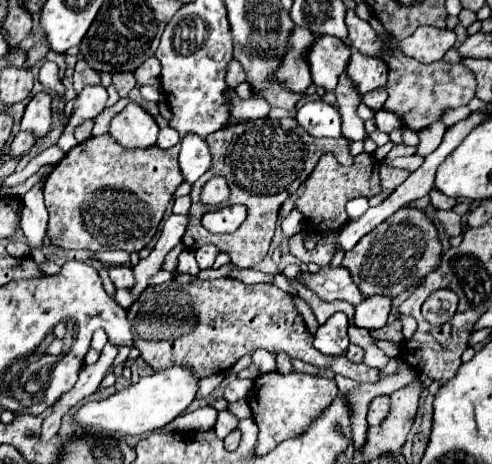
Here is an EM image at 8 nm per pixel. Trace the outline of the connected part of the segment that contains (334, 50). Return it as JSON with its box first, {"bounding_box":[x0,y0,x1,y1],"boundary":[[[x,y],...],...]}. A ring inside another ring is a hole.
{"bounding_box":[309,35,351,91],"boundary":[[[319,35],[317,43],[309,51],[309,65],[311,65],[311,77],[317,87],[323,87],[325,91],[335,91],[339,75],[349,65],[351,49],[337,37],[331,35]]]}

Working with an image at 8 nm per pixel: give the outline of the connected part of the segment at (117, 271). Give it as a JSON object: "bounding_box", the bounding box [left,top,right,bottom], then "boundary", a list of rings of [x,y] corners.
{"bounding_box":[109,267,135,289],"boundary":[[[111,267],[109,269],[109,279],[113,281],[113,285],[117,289],[121,289],[121,287],[131,289],[135,285],[135,275],[129,267]]]}

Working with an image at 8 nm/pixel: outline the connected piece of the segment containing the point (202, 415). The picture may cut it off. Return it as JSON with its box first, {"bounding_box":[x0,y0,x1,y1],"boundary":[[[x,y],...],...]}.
{"bounding_box":[169,407,217,433],"boundary":[[[201,407],[193,413],[185,413],[181,417],[177,417],[173,423],[169,423],[169,431],[191,431],[191,433],[199,433],[199,431],[209,431],[217,421],[217,411],[213,407]]]}

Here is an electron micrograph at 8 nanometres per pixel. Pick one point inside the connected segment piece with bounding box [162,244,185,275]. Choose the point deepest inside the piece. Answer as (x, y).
(170, 263)

